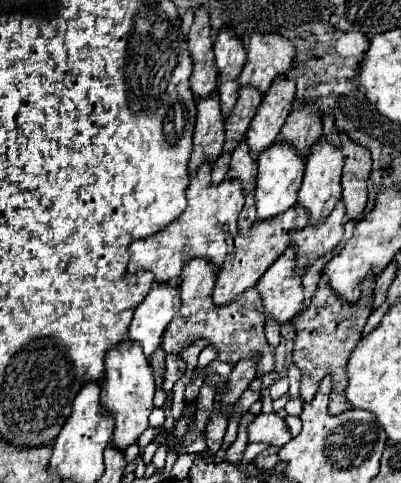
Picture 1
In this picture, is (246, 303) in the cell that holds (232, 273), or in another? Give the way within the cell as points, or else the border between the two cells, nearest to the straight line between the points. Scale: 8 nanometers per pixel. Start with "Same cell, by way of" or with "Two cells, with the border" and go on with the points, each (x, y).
Two cells, with the border (217, 272), (215, 287), (211, 296), (214, 305), (228, 305), (228, 303), (235, 301), (242, 293), (255, 288)

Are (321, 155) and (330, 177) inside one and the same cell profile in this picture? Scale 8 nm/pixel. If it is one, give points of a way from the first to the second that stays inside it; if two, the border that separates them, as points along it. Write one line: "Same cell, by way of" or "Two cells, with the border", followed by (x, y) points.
Same cell, by way of (326, 166)

